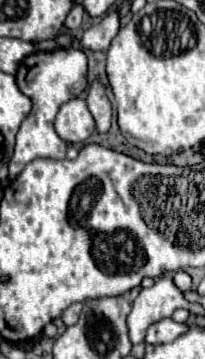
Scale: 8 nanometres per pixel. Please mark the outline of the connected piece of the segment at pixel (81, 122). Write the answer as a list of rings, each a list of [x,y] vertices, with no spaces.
[[[73,98],[61,106],[55,118],[55,130],[67,144],[81,144],[95,132],[95,120],[81,98]]]

